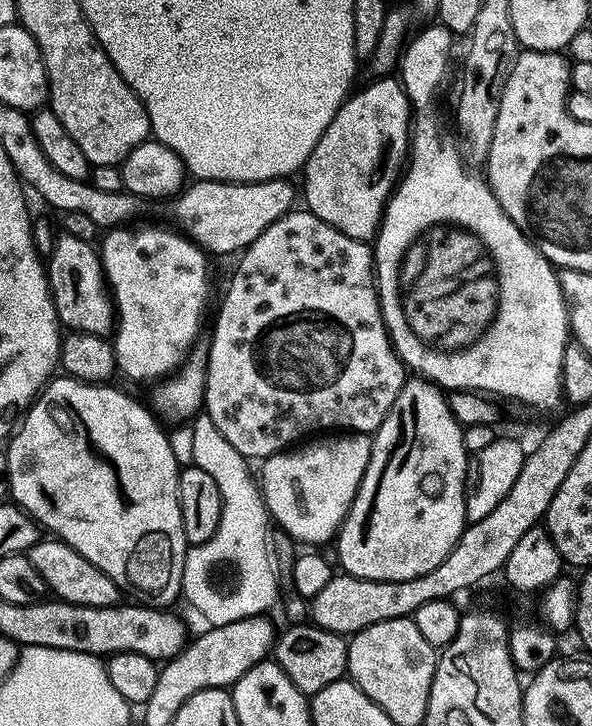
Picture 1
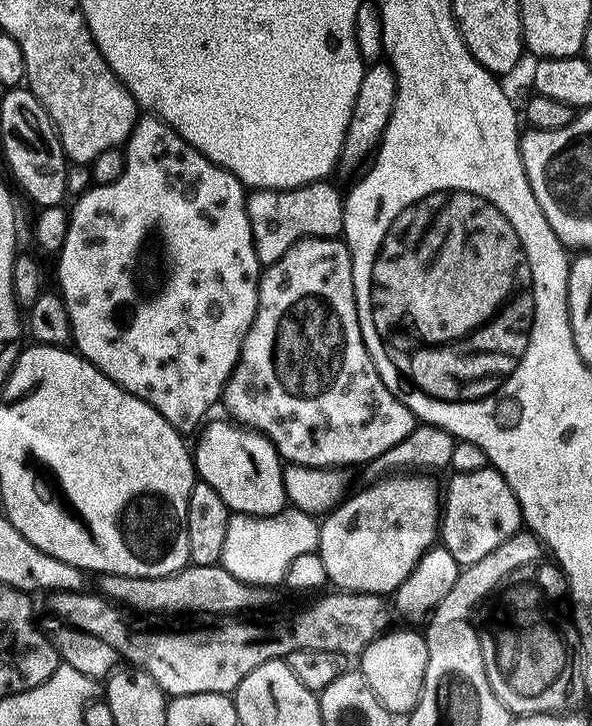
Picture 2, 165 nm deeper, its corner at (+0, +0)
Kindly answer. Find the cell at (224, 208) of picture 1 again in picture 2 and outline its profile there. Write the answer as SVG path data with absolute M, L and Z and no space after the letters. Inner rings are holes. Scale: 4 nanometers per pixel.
M320 180L317 184L307 184L294 190L253 191L248 197L248 213L261 265L276 264L303 240L334 240L343 237L345 199L345 193L339 192L328 180Z

